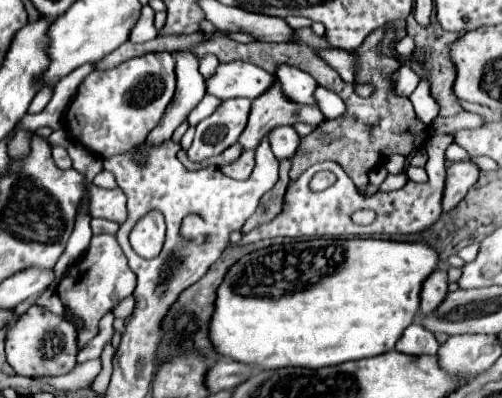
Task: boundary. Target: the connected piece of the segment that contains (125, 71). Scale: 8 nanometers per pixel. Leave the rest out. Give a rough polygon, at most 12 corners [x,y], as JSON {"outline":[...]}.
{"outline":[[171,53],[92,71],[66,129],[112,157],[142,143],[171,102]]}

